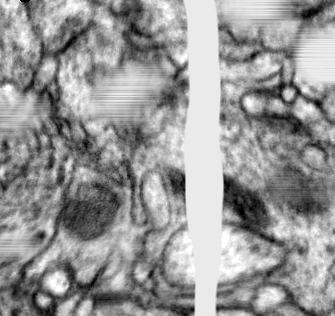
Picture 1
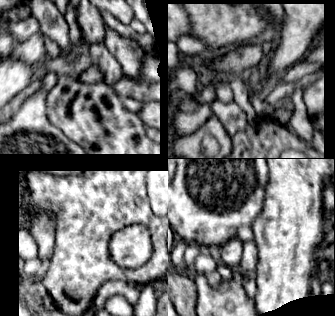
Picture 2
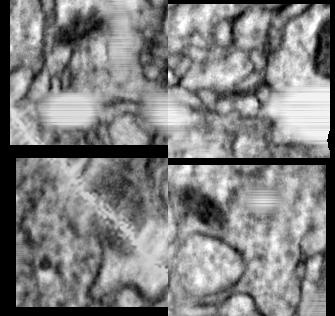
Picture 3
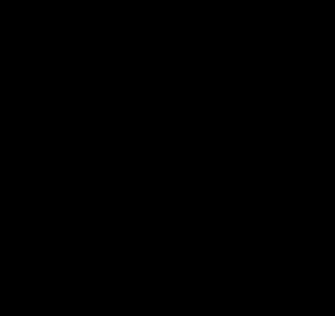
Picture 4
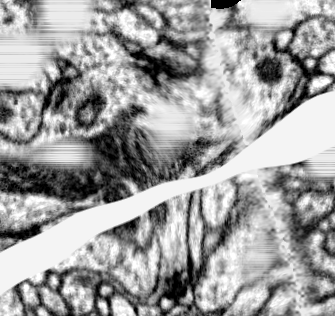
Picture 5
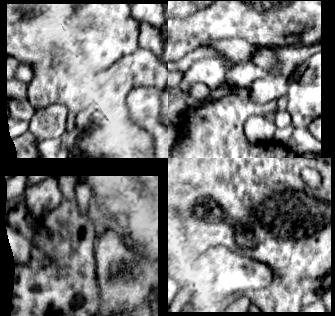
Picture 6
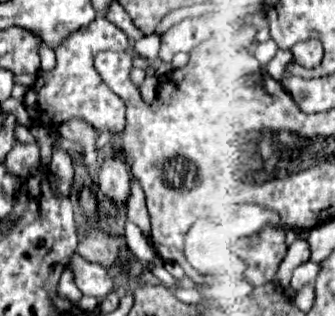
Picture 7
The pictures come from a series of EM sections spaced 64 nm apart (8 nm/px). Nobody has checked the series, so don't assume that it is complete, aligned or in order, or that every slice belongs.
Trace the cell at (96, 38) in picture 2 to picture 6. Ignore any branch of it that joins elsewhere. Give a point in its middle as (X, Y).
(52, 122)

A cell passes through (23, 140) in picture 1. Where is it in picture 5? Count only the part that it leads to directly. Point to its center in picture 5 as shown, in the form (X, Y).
(310, 209)

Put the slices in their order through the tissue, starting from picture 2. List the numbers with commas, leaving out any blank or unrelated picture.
2, 3, 1, 6, 7, 5

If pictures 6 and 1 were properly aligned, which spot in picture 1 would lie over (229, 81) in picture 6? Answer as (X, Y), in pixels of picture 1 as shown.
(227, 59)

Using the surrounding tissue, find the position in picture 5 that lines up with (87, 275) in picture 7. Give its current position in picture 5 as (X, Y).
(253, 296)

